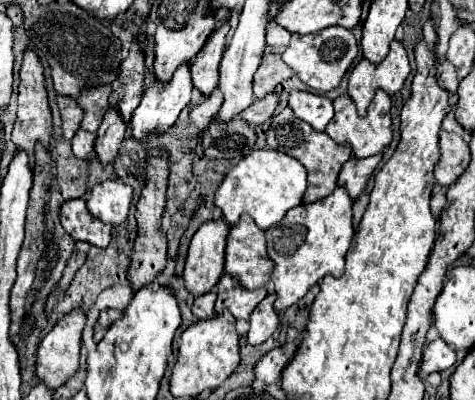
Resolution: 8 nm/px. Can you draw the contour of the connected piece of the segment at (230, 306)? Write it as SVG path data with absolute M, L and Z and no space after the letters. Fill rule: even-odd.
M223 275L217 283L217 301L215 301L215 313L229 311L235 319L249 319L253 309L265 299L267 289L259 287L255 291L247 291L239 287L237 279L231 275Z

